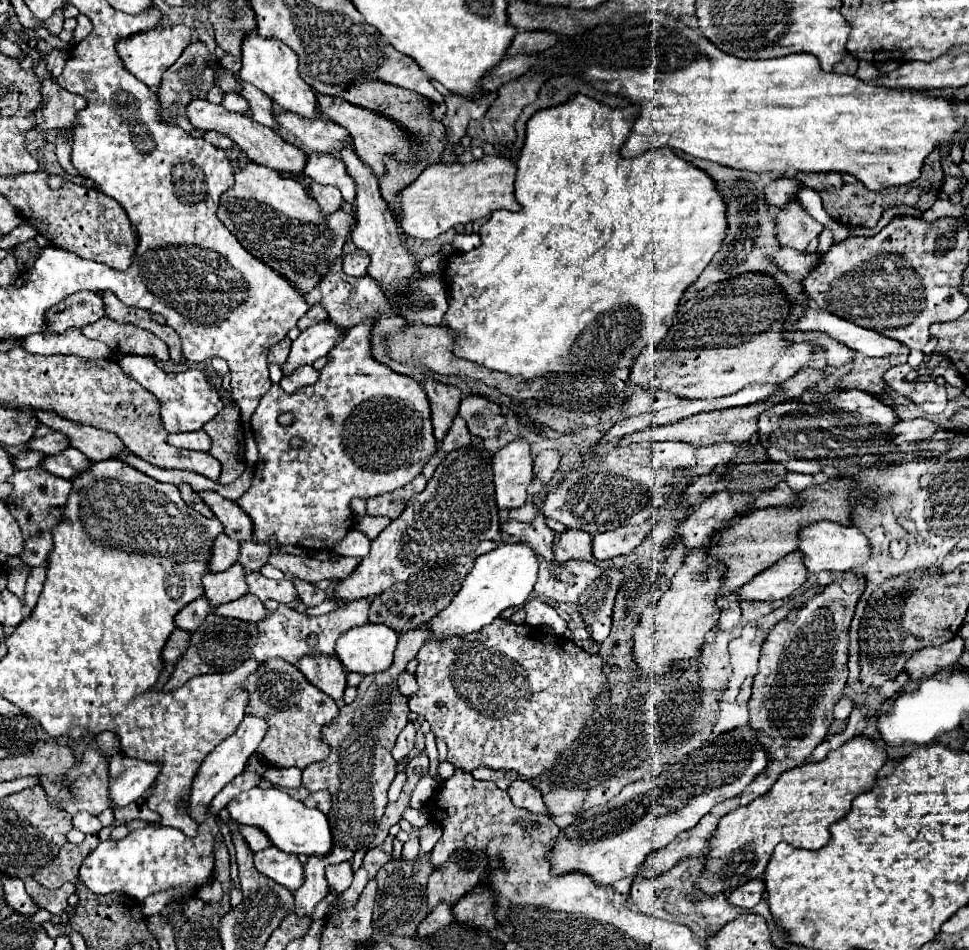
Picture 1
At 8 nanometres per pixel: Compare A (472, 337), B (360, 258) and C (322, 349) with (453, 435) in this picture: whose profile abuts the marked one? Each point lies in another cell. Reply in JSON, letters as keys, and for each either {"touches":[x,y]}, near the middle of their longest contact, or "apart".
{"A":"apart","B":"apart","C":"apart"}

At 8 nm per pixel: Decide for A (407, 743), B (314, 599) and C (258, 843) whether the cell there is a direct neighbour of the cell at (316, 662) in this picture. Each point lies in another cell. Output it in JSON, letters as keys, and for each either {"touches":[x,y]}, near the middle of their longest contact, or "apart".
{"A":"apart","B":"apart","C":"apart"}

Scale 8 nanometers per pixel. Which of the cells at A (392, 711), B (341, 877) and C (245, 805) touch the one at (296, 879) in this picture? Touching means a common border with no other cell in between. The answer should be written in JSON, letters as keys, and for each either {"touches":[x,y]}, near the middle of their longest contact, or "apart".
{"A":{"touches":[303,880]},"B":"apart","C":{"touches":[283,851]}}

